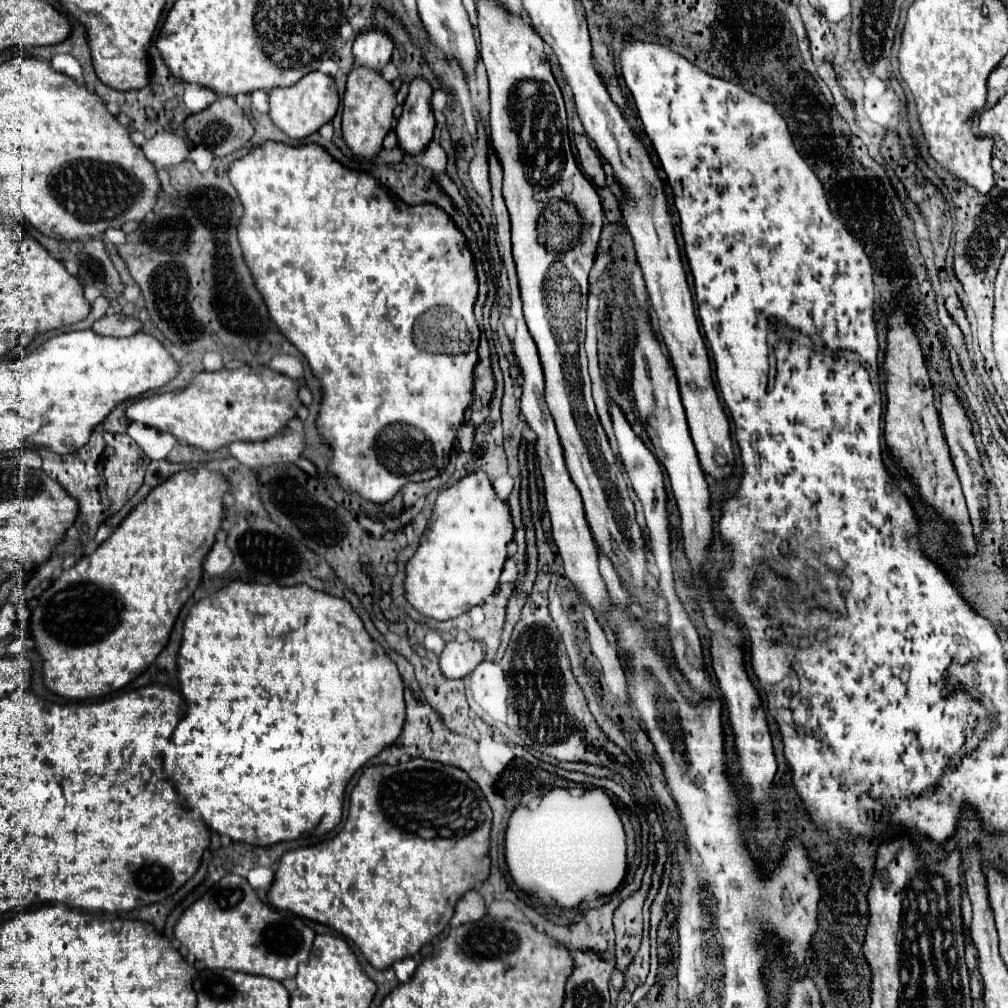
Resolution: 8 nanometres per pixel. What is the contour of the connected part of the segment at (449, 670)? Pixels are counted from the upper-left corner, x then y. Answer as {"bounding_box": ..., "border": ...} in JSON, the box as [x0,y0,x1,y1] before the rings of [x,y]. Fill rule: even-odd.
{"bounding_box":[439,641,483,679],"border":[[[449,641],[439,657],[441,673],[447,679],[461,679],[483,661],[483,647],[479,641]]]}

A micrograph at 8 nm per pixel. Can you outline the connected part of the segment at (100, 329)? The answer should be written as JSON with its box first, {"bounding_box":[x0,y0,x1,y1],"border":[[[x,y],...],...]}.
{"bounding_box":[93,315,141,337],"border":[[[105,315],[99,321],[93,323],[93,331],[105,337],[131,337],[137,331],[141,331],[141,323],[133,317],[125,317],[125,315]]]}

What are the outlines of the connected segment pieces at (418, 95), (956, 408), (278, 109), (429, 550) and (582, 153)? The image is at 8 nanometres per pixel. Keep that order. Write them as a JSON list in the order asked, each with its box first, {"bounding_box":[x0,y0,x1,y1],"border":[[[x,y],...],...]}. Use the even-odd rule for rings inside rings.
[{"bounding_box":[397,79,435,155],"border":[[[415,79],[409,87],[409,95],[403,103],[403,113],[397,121],[397,139],[399,147],[407,155],[417,155],[425,151],[429,145],[433,131],[435,131],[435,119],[431,111],[431,87],[423,79]]]},{"bounding_box":[941,391,987,539],"border":[[[945,391],[941,395],[941,423],[943,423],[943,431],[945,431],[945,439],[947,439],[947,445],[951,449],[951,459],[953,459],[953,465],[955,465],[955,471],[959,475],[959,481],[961,481],[961,487],[963,487],[963,495],[967,499],[967,507],[969,507],[969,515],[971,515],[971,523],[973,523],[973,533],[977,533],[977,539],[983,531],[981,527],[981,513],[979,509],[987,505],[985,501],[985,479],[983,479],[983,467],[979,465],[979,451],[975,447],[975,441],[973,441],[973,435],[971,435],[971,421],[969,417],[965,415],[965,409],[961,407],[959,399],[955,397],[955,393],[951,391]]]},{"bounding_box":[269,71,339,141],"border":[[[311,71],[307,77],[303,77],[299,83],[287,89],[273,89],[269,91],[269,117],[271,121],[291,139],[301,141],[319,131],[325,123],[333,119],[339,107],[339,95],[335,89],[335,83],[329,75],[323,75],[321,71]]]},{"bounding_box":[403,471,513,621],"border":[[[477,471],[463,477],[453,487],[439,493],[429,517],[429,525],[419,541],[419,547],[415,555],[405,563],[405,579],[403,579],[405,601],[413,609],[417,609],[423,617],[435,621],[447,621],[459,617],[469,607],[479,605],[487,595],[493,593],[499,581],[501,567],[507,559],[507,543],[511,541],[511,537],[513,537],[513,523],[509,507],[495,495],[487,475],[483,471]]]},{"bounding_box":[575,135,605,187],"border":[[[575,135],[575,147],[577,147],[577,153],[579,153],[579,161],[581,161],[583,173],[597,187],[605,187],[605,171],[603,171],[603,165],[599,161],[597,153],[591,149],[587,137],[585,135]]]}]

